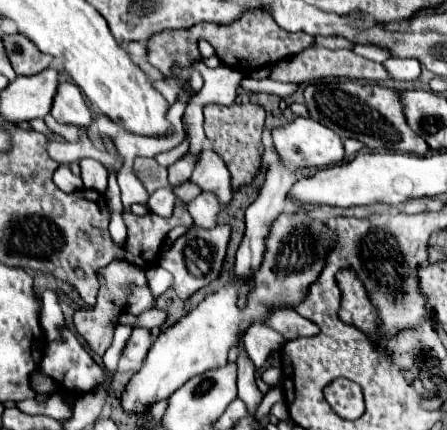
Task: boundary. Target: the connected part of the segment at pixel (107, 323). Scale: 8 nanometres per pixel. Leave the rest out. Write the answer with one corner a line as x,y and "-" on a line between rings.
113,261
101,269
97,269
97,277
103,277
103,283
99,283
99,295
97,295
97,303
91,309
79,309
73,317
75,327
79,331
79,335
89,343
89,347
98,355
104,355
107,347
113,341
113,331
115,331
115,319
119,317
119,313
125,311
127,307
127,297
129,297
129,287
137,285
143,287
145,281
145,273
127,263
127,261

